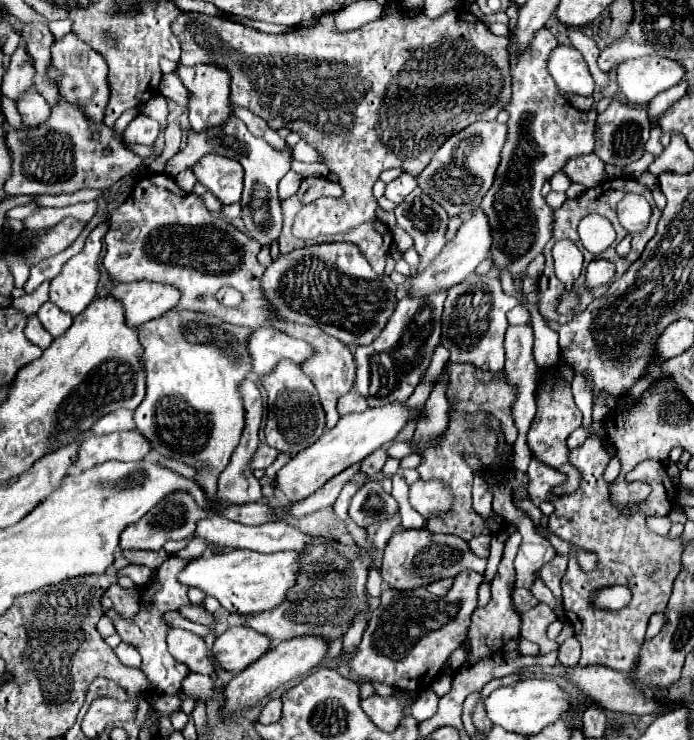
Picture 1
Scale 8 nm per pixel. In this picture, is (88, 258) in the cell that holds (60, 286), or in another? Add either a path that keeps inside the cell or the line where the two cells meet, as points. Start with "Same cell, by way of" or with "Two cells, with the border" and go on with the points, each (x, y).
Same cell, by way of (66, 273)

